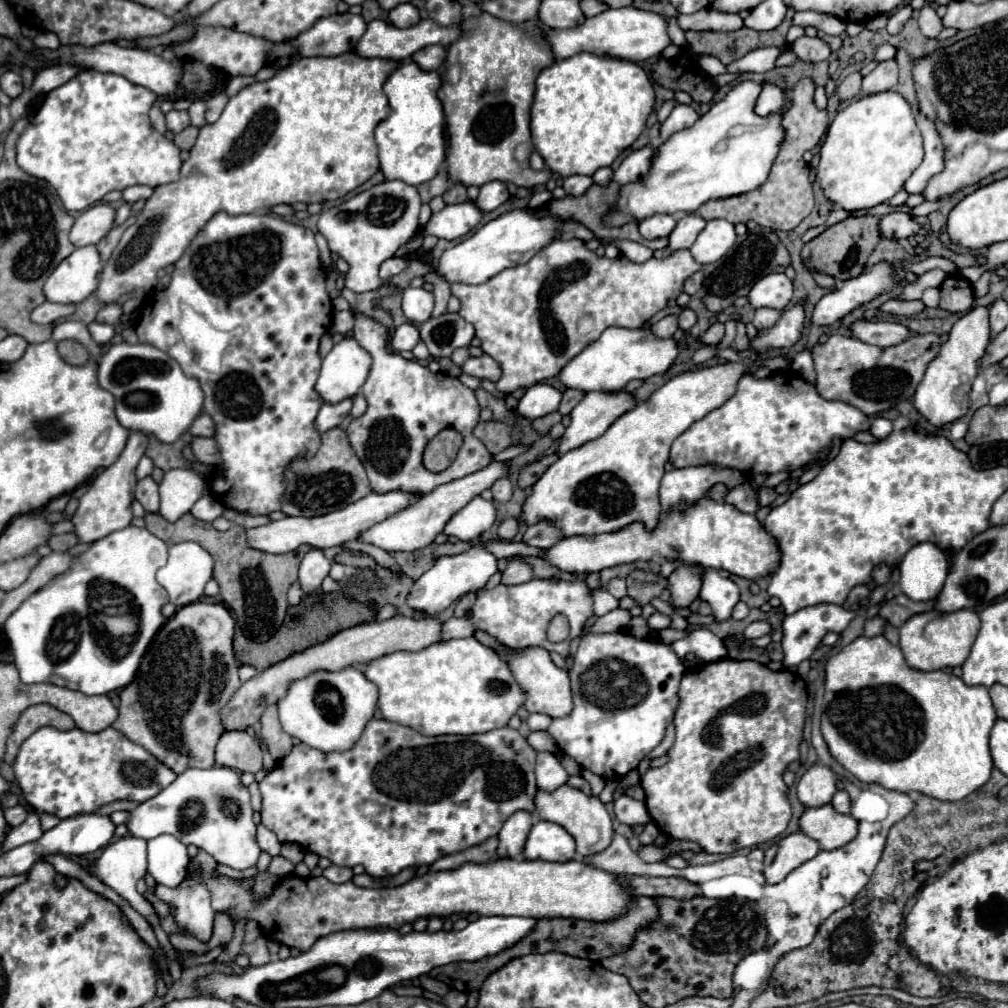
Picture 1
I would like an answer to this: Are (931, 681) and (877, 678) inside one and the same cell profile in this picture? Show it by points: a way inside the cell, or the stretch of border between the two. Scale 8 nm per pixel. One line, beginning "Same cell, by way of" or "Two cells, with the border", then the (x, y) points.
Same cell, by way of (904, 673)

